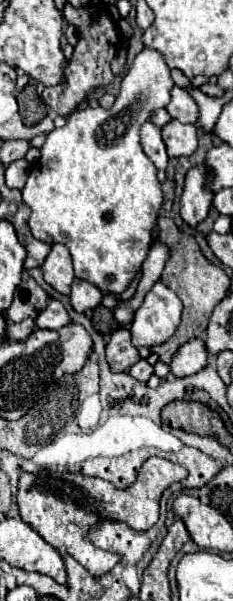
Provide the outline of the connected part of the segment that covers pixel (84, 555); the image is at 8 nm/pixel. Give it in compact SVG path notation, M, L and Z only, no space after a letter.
M150 458L140 468L140 474L132 486L126 490L118 490L112 482L102 478L86 478L74 472L54 472L54 474L28 474L24 472L18 482L18 508L24 522L32 524L38 534L50 542L54 548L64 550L74 556L92 576L108 574L116 562L120 562L120 554L102 550L88 540L90 526L96 526L100 520L124 522L132 530L146 532L160 518L160 498L162 492L182 478L186 478L186 470L180 464L174 464L164 458Z

